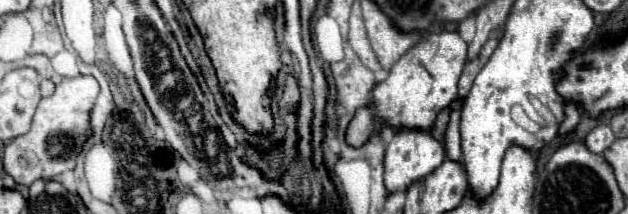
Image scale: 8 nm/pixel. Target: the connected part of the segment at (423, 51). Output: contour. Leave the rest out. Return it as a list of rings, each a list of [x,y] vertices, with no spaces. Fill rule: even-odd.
[[[459,31],[431,33],[427,39],[413,45],[389,71],[389,77],[373,89],[371,109],[359,109],[347,129],[347,143],[353,147],[363,145],[377,127],[419,125],[431,129],[437,113],[457,99],[457,81],[467,61],[467,41]]]

